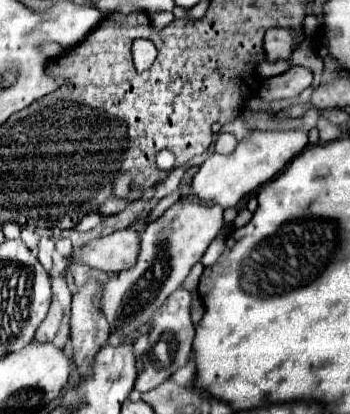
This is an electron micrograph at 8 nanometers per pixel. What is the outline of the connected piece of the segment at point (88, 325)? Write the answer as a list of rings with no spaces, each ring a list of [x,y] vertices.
[[[93,279],[73,295],[71,307],[71,347],[75,351],[75,361],[81,375],[89,375],[93,357],[107,343],[109,323],[101,315],[101,309],[93,305],[93,299],[99,299],[101,285]]]

